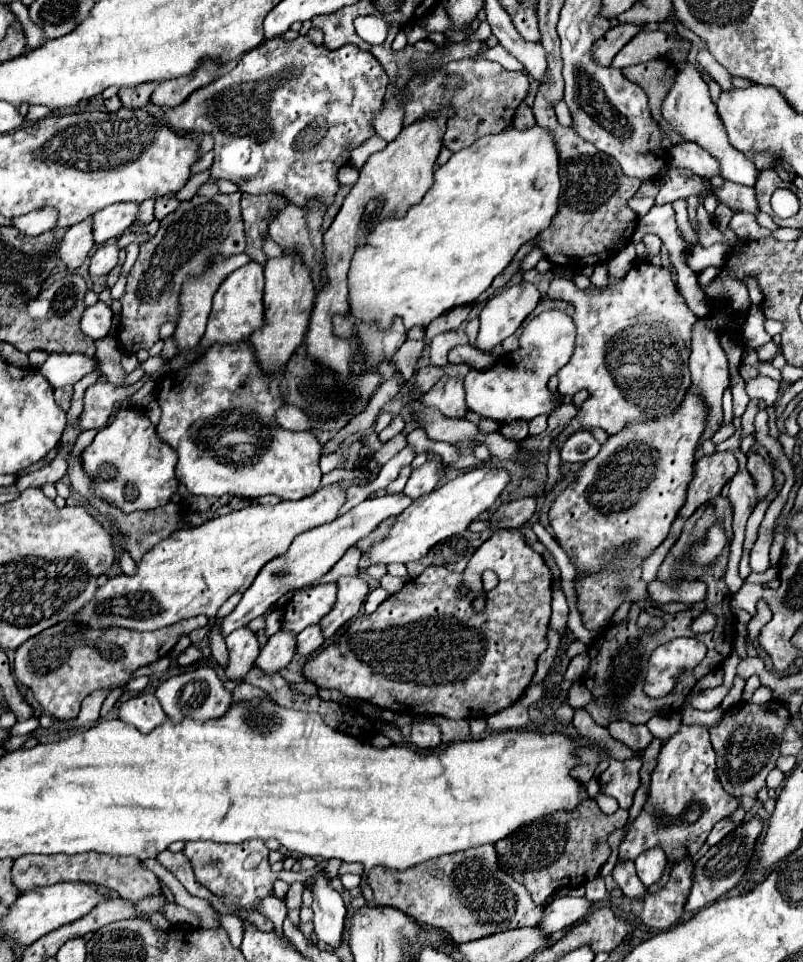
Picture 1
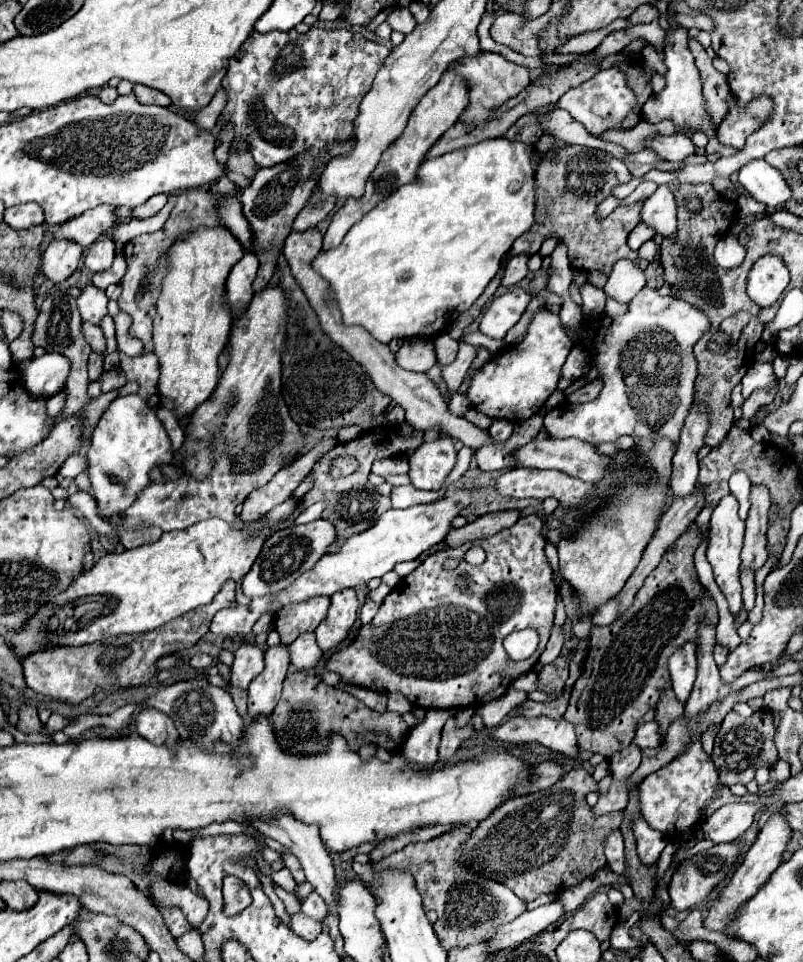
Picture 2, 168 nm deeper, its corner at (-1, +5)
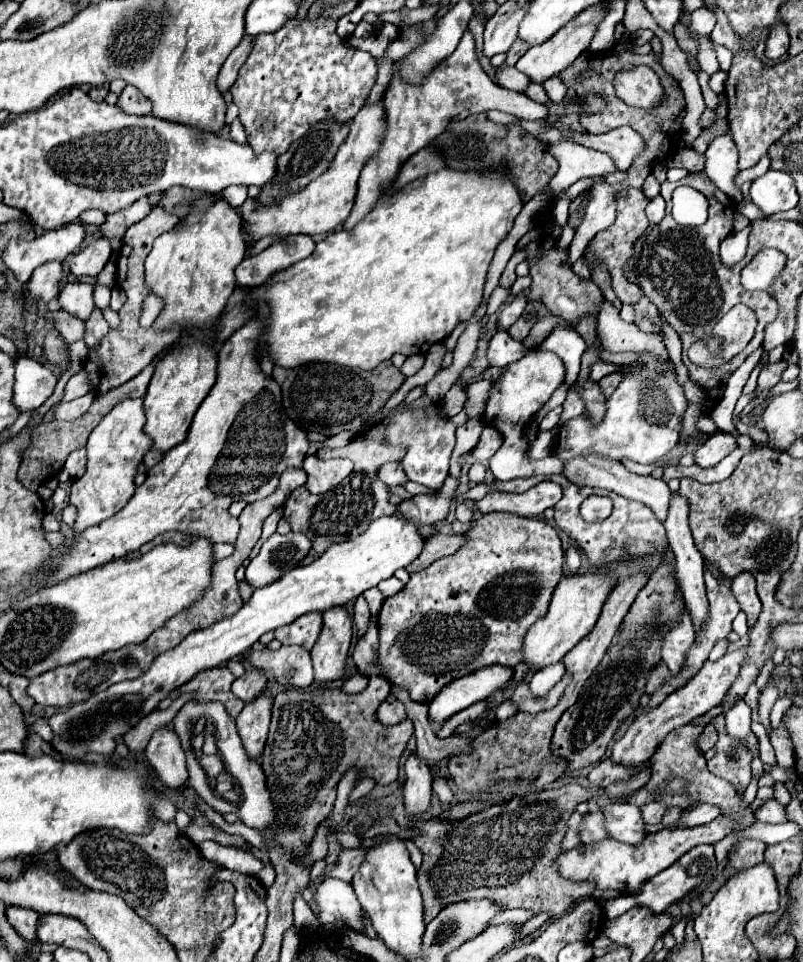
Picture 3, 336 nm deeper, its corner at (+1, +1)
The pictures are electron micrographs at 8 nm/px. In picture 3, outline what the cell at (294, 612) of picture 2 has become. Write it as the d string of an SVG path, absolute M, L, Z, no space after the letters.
M310 612L294 620L292 624L278 628L274 634L276 640L280 640L282 644L298 644L306 650L312 650L312 646L320 636L320 630L322 630L322 616L318 612Z

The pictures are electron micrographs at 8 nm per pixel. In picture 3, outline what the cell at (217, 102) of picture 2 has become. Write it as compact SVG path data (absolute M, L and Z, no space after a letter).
M244 36L242 42L226 58L226 62L224 62L222 70L220 70L220 76L218 76L218 88L220 88L220 92L226 92L234 84L240 66L246 62L248 54L252 52L252 42L254 42L252 36Z

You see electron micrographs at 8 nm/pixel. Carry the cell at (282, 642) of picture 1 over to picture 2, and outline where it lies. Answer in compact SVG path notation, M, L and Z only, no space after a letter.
M278 644L270 646L264 654L264 670L250 682L248 686L248 718L252 720L256 714L272 714L280 692L282 682L286 678L290 656L288 646Z

